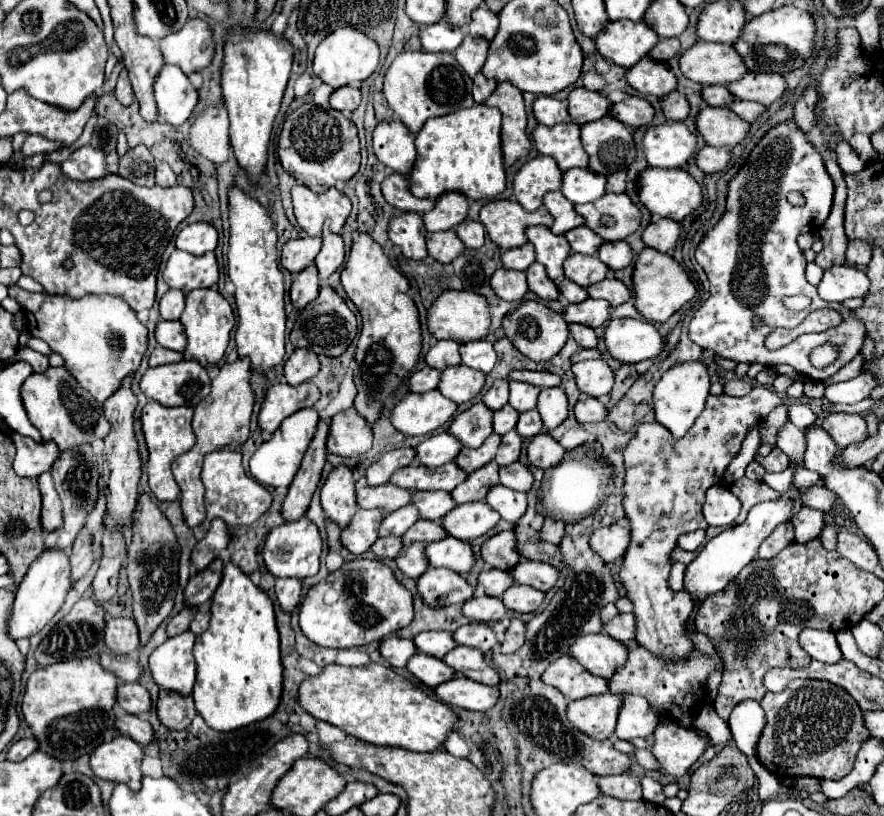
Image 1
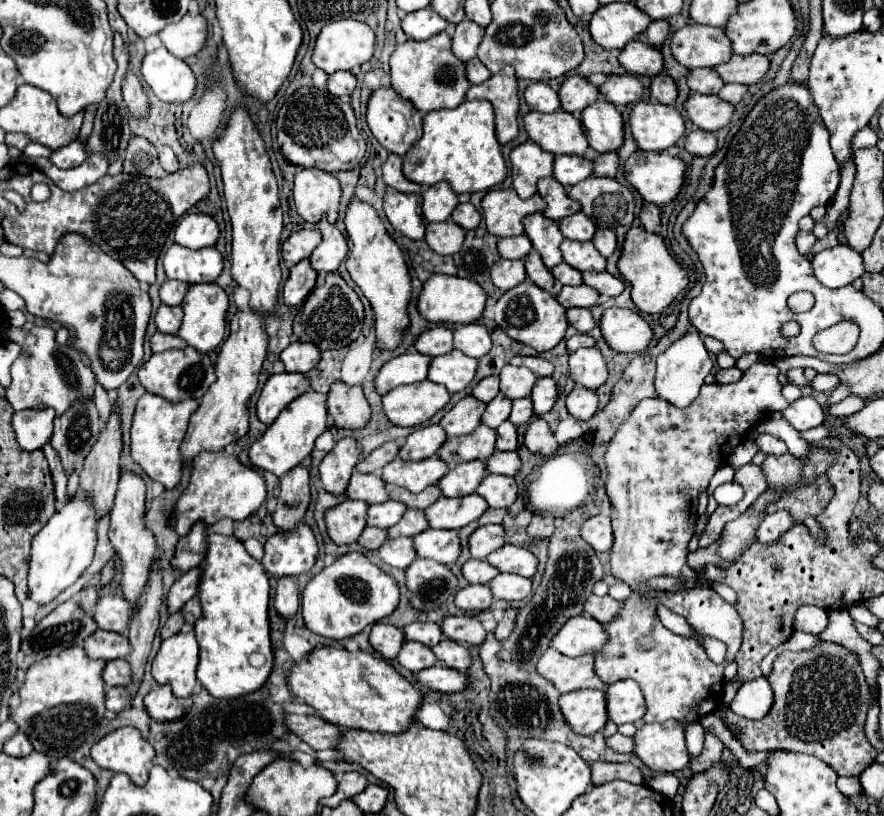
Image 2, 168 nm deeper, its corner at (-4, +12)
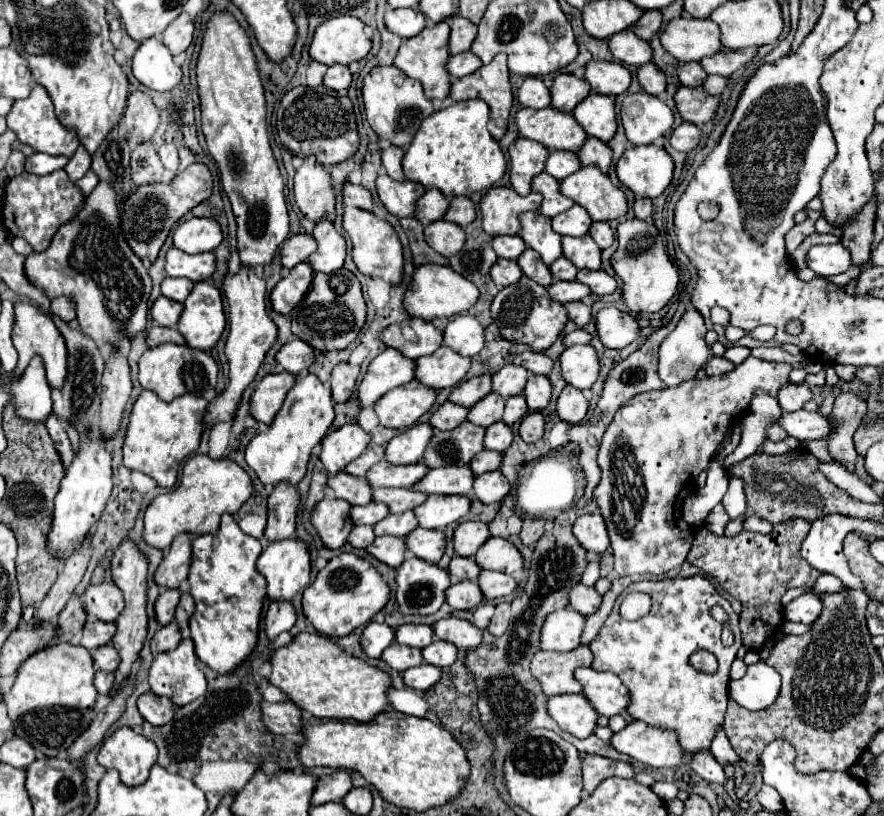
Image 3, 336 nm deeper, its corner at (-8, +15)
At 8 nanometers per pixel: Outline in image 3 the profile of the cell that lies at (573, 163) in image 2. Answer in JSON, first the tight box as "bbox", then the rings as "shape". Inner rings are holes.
{"bbox":[546,151,580,181],"shape":[[[552,151],[546,159],[546,171],[558,181],[576,173],[578,167],[580,167],[580,161],[574,151]]]}

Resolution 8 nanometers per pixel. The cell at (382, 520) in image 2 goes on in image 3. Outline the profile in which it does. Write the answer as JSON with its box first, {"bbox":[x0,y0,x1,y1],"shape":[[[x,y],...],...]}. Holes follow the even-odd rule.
{"bbox":[350,503,388,525],"shape":[[[370,503],[364,507],[350,507],[350,521],[354,525],[376,525],[376,521],[384,519],[388,515],[388,507],[380,503]]]}

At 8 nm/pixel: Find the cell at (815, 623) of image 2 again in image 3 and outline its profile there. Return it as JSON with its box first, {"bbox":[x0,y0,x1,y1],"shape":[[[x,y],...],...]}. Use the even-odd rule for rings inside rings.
{"bbox":[784,593,822,625],"shape":[[[804,593],[796,599],[792,599],[786,607],[784,607],[784,615],[790,621],[798,621],[798,623],[806,623],[810,625],[812,621],[816,621],[816,617],[820,617],[820,609],[822,603],[814,593]]]}

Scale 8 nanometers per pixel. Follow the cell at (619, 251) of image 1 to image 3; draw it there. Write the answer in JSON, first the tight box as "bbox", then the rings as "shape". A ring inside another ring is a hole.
{"bbox":[588,223,614,249],"shape":[[[592,223],[592,227],[590,227],[588,233],[590,233],[590,237],[596,241],[596,245],[600,249],[610,247],[612,241],[614,241],[614,235],[612,235],[612,229],[610,229],[608,223]]]}

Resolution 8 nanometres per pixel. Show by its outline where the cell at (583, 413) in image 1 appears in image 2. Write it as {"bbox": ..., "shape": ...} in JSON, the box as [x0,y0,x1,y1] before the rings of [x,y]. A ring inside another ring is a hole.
{"bbox":[566,386,598,420],"shape":[[[576,386],[566,398],[568,412],[578,420],[590,420],[598,410],[598,394],[590,388]]]}

